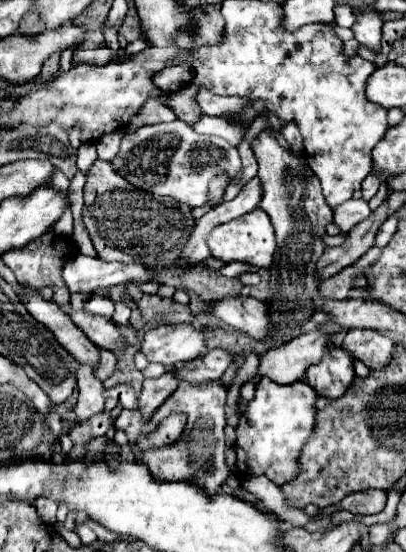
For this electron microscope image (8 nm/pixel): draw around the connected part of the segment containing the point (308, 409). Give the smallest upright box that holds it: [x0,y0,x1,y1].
[235,377,317,487]

